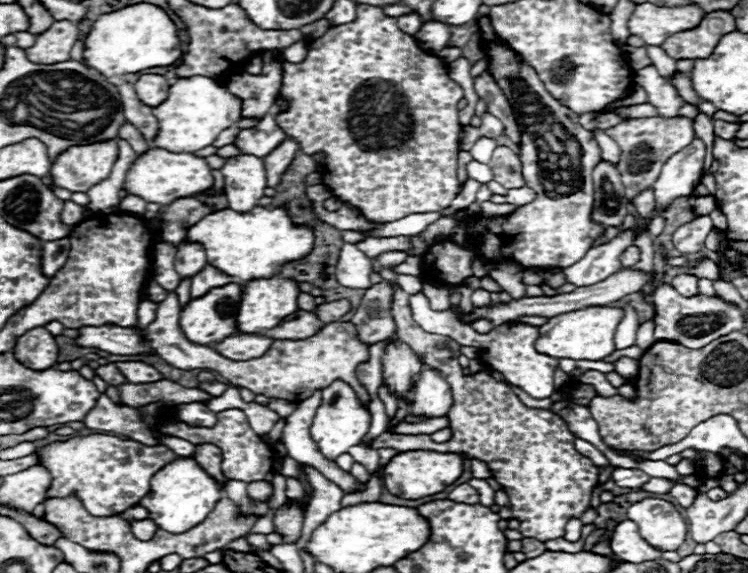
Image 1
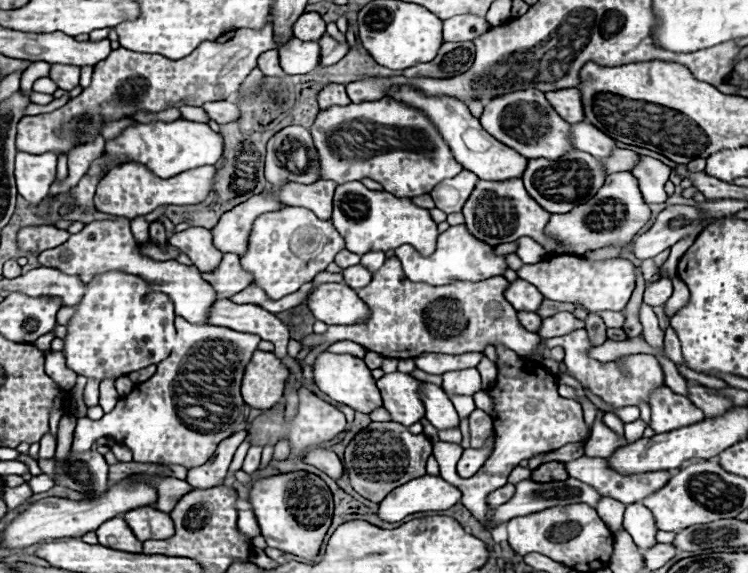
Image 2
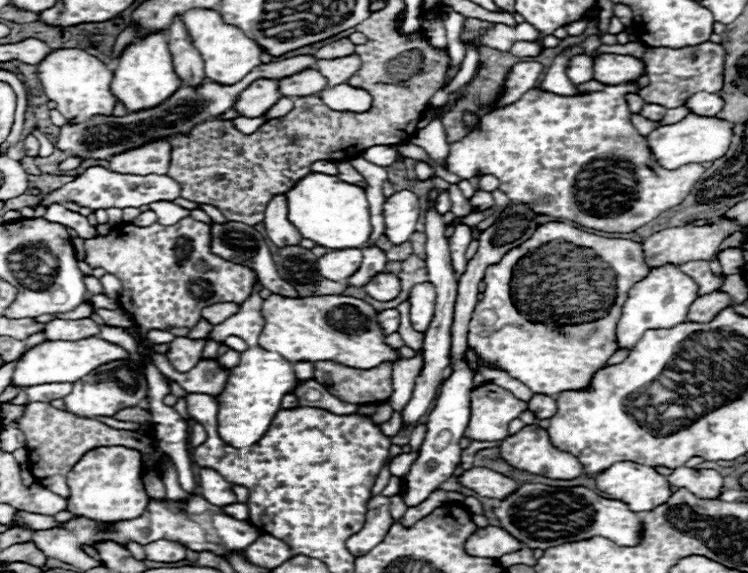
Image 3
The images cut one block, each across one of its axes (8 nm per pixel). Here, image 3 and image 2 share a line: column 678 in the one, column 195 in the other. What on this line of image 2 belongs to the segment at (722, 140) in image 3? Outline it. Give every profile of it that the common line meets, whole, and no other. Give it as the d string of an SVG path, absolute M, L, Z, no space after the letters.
M178 118L174 122L136 122L134 126L128 126L122 130L116 138L106 140L104 154L118 162L138 162L148 166L158 178L172 178L184 170L216 164L222 156L222 136L218 132L212 132L208 124L204 122L190 122L184 118Z

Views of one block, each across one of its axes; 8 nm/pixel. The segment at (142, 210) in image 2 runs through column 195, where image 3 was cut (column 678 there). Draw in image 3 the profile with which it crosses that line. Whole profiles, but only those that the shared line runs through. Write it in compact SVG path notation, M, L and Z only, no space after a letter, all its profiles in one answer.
M638 82L606 86L602 92L576 96L558 96L532 88L520 98L520 102L484 114L480 120L482 130L470 132L460 142L450 144L450 172L462 180L492 174L500 180L498 188L514 204L528 202L538 214L566 218L604 232L632 232L658 218L664 210L678 206L704 174L704 166L700 164L682 166L680 170L664 170L656 162L648 142L630 122L626 94L636 92Z

